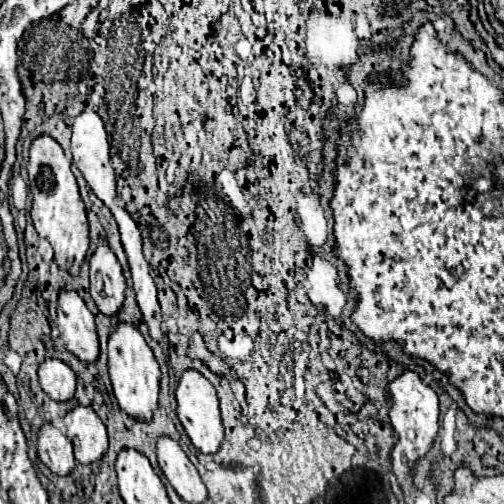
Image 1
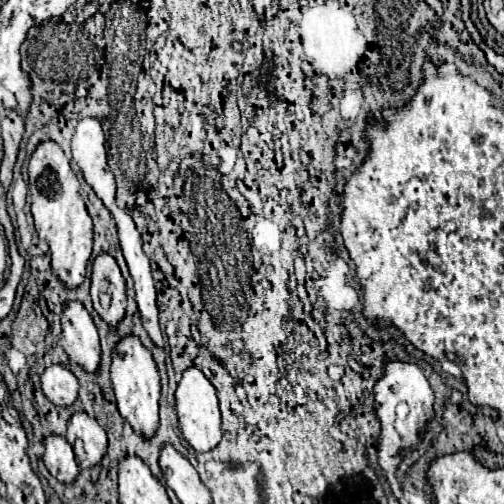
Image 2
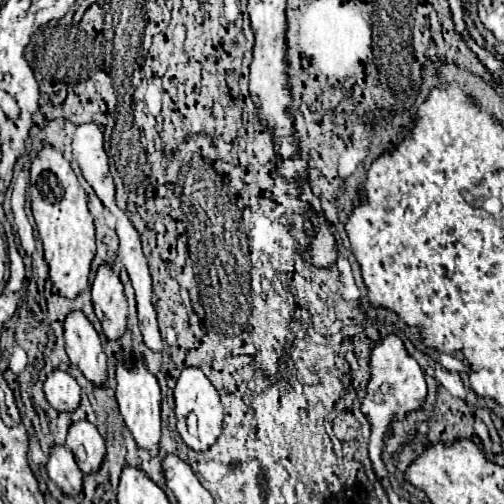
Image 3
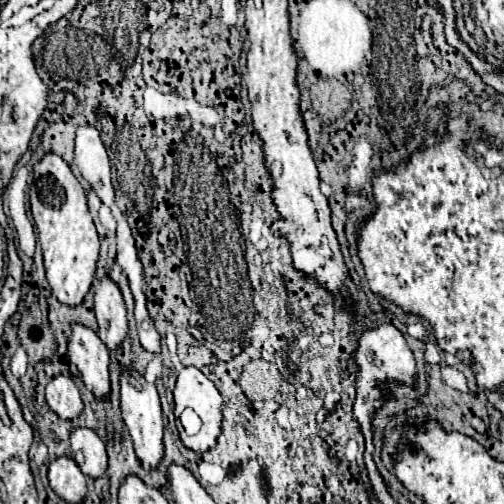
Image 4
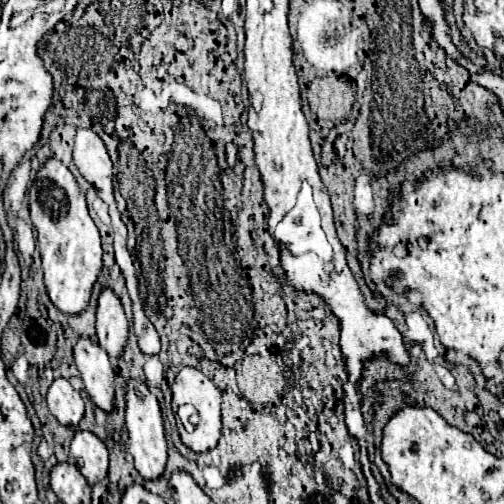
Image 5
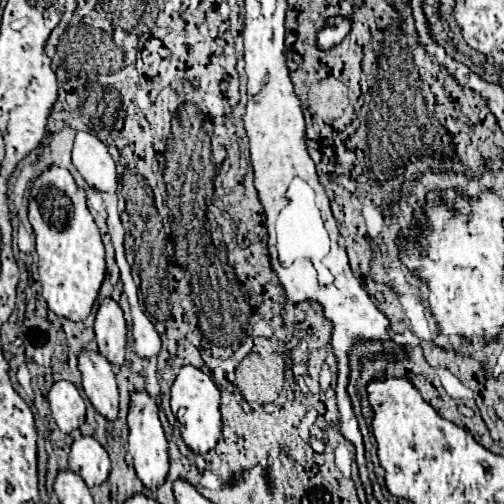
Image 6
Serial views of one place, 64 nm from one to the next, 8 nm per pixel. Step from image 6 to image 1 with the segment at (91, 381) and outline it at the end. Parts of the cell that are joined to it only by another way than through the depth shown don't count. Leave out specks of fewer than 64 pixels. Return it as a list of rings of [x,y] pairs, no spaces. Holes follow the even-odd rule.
[[[70,288],[58,290],[58,318],[56,326],[66,348],[80,360],[94,362],[98,358],[98,336],[94,316],[84,300]]]

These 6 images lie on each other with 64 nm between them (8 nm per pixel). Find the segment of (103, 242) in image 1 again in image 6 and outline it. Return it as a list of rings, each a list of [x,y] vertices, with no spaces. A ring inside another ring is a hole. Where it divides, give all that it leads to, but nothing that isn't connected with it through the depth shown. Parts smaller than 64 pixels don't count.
[[[110,296],[100,302],[94,332],[96,332],[98,350],[112,364],[122,364],[126,350],[126,320],[122,308]]]

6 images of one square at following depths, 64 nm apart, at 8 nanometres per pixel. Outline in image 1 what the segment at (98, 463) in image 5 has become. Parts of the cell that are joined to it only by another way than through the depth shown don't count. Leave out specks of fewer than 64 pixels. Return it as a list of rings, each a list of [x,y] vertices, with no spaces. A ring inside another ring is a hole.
[[[76,406],[64,416],[66,436],[74,444],[74,456],[80,464],[96,462],[108,450],[106,426],[88,406]]]

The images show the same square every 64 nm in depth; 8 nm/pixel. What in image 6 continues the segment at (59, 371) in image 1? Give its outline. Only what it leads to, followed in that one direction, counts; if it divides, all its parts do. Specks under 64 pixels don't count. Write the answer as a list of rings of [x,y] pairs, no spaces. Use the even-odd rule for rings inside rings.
[[[58,380],[48,392],[50,412],[58,428],[66,434],[84,424],[84,400],[72,382]]]

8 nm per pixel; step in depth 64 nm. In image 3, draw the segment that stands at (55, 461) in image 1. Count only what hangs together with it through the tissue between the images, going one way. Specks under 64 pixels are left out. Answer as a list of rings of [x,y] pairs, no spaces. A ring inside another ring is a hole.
[[[54,444],[50,448],[50,458],[46,464],[46,472],[56,486],[70,496],[76,496],[82,488],[82,472],[74,460],[74,454],[64,444]]]

